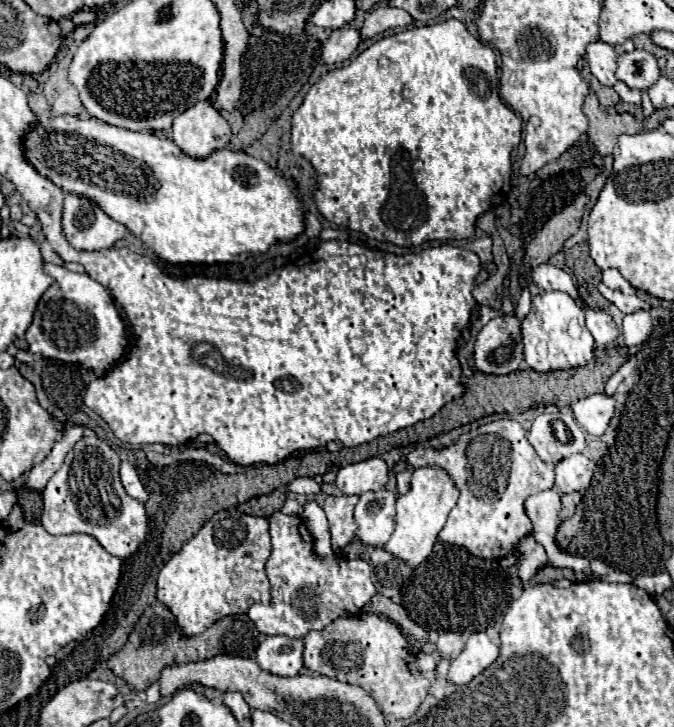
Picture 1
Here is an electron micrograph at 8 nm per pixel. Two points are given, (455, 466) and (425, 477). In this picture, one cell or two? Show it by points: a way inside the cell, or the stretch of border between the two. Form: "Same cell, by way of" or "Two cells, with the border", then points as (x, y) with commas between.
Two cells, with the border (412, 470), (429, 465), (441, 468), (450, 475), (452, 482), (458, 487), (459, 498), (457, 504), (449, 513), (444, 528), (440, 530), (438, 540)

